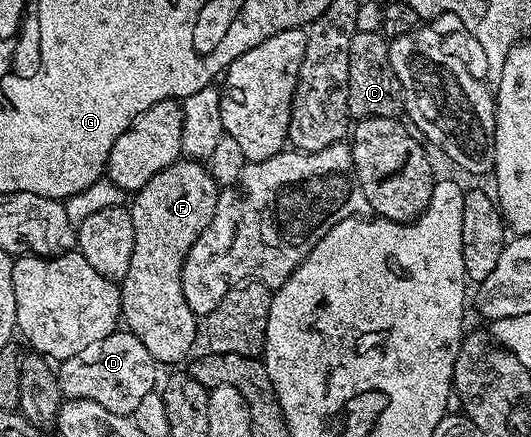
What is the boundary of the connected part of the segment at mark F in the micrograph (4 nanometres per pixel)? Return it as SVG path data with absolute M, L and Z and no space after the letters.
M189 157L178 158L174 164L156 173L146 185L133 192L134 203L131 202L129 208L132 213L132 229L136 229L136 245L132 249L132 265L128 265L128 273L120 280L122 319L125 330L144 341L144 349L152 353L154 362L159 365L180 362L193 349L194 342L197 339L199 342L200 319L192 313L192 309L188 309L188 301L184 301L182 270L188 249L196 245L196 237L200 237L200 233L208 229L212 213L216 213L219 194L220 186L207 168L199 160Z

